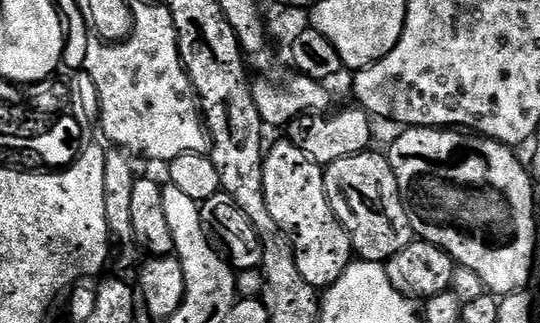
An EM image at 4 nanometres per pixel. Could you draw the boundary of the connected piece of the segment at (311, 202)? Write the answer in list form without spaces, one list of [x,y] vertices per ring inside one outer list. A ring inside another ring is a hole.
[[[281,139],[268,146],[263,167],[263,191],[267,211],[271,211],[271,219],[275,219],[278,230],[291,246],[299,275],[303,275],[303,279],[319,291],[328,289],[335,279],[339,279],[339,275],[343,275],[355,254],[347,231],[337,222],[329,206],[322,166],[303,155],[303,151],[299,151],[299,147],[292,145],[288,139]]]

